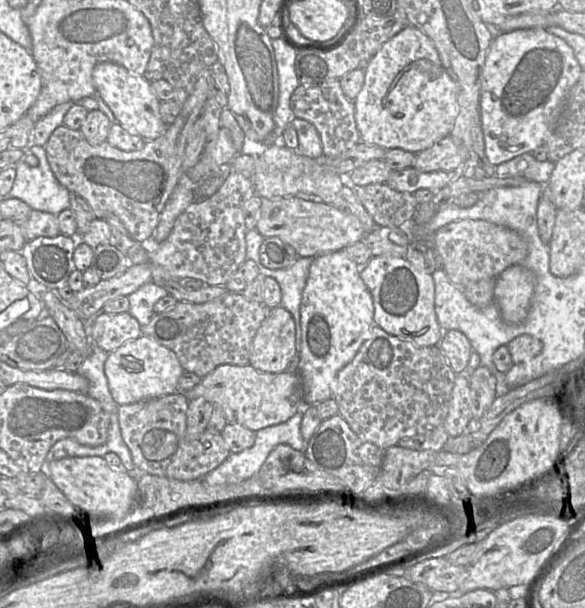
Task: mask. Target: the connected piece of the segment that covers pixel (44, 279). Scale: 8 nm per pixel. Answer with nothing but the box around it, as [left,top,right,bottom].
[21,233,76,290]

